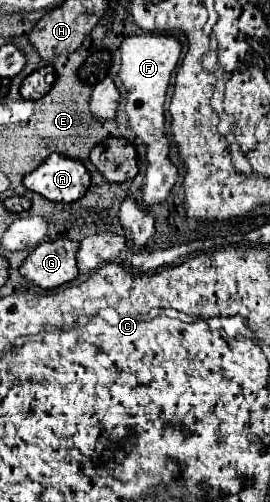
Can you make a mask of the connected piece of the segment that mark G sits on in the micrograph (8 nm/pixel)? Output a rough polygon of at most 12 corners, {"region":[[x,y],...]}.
{"region":[[40,243],[20,275],[42,289],[76,279],[78,243]]}

